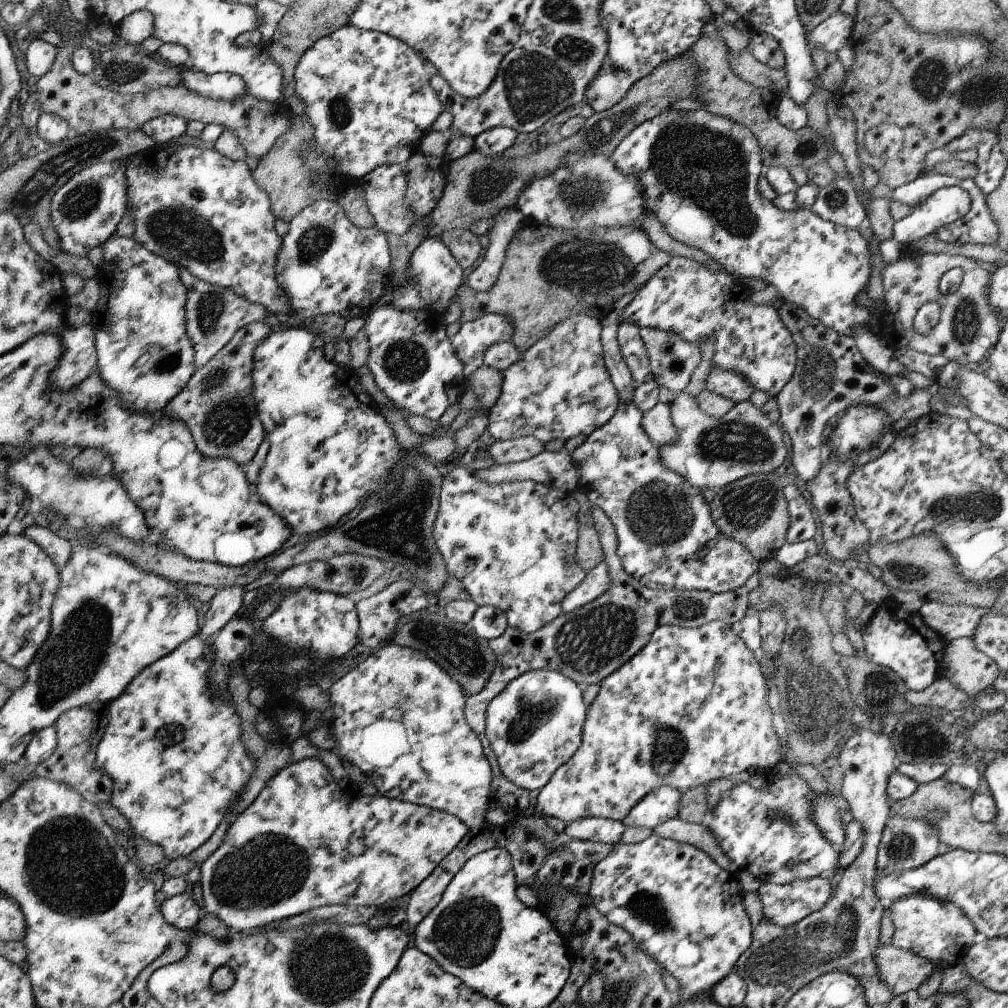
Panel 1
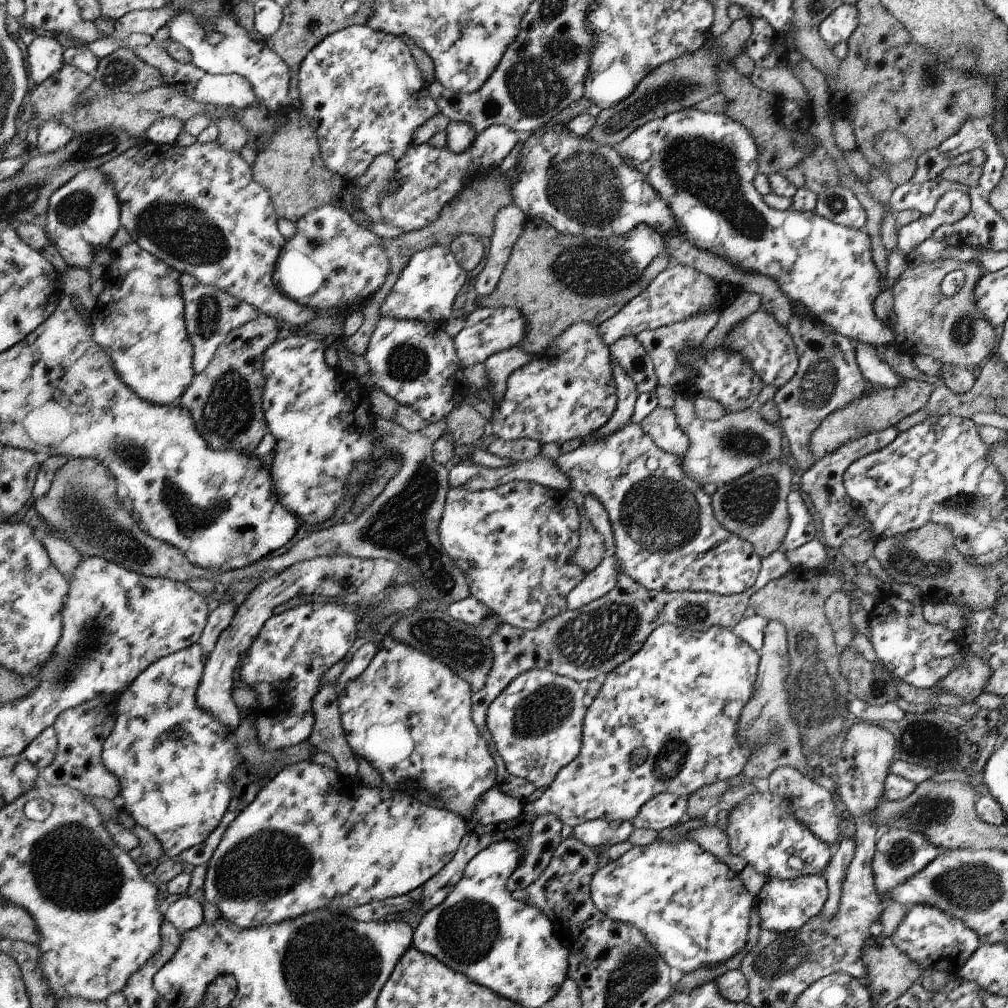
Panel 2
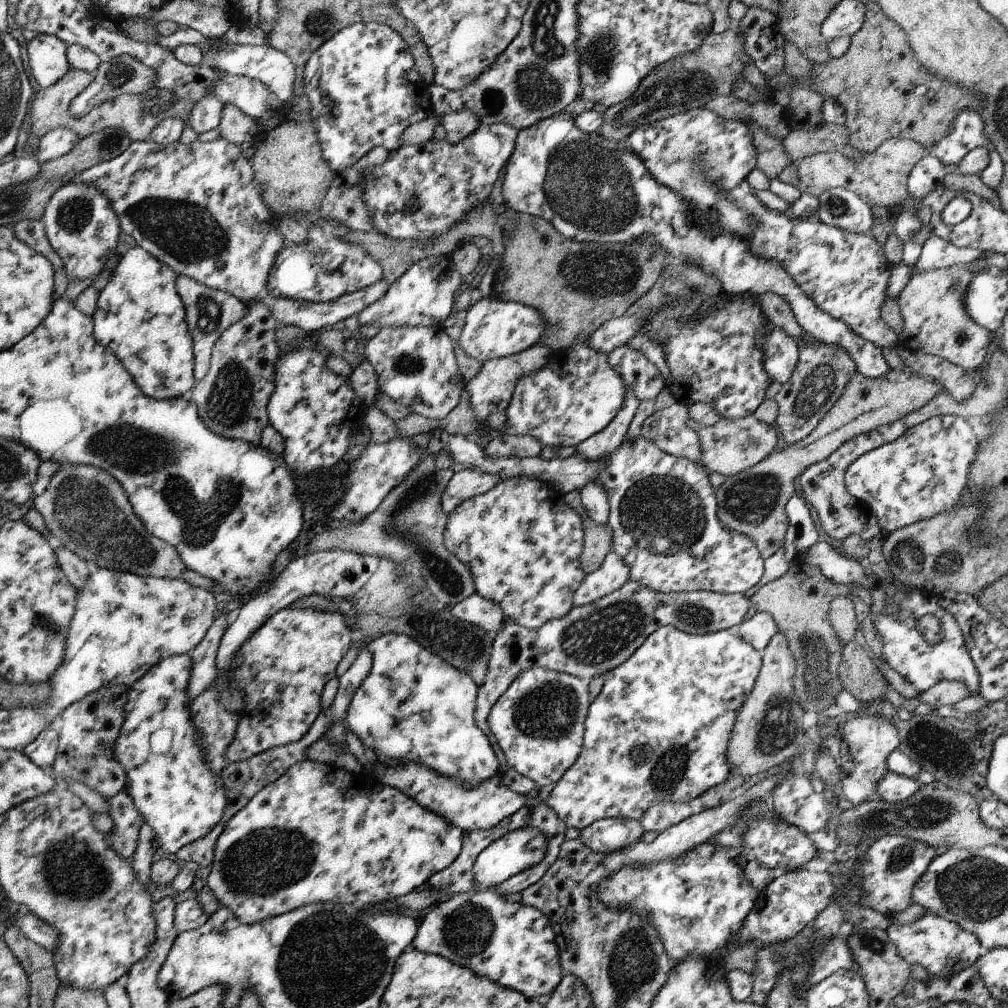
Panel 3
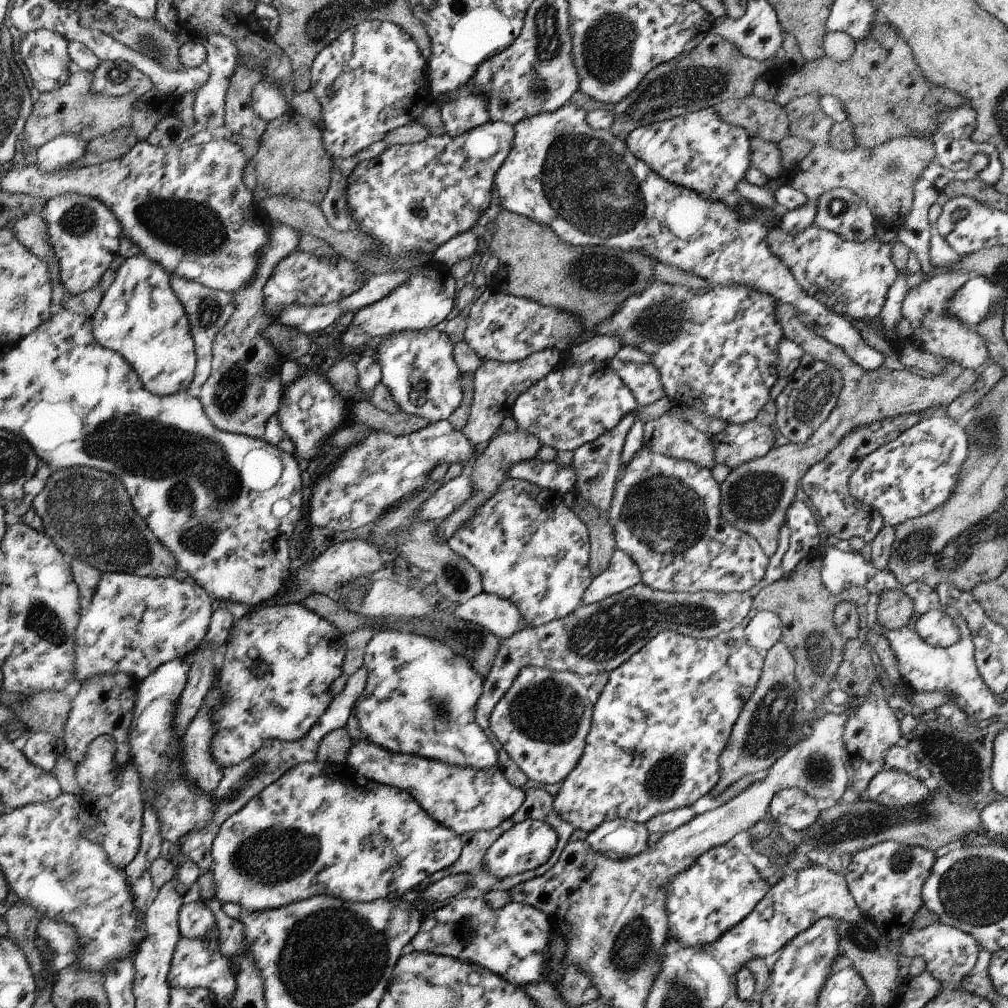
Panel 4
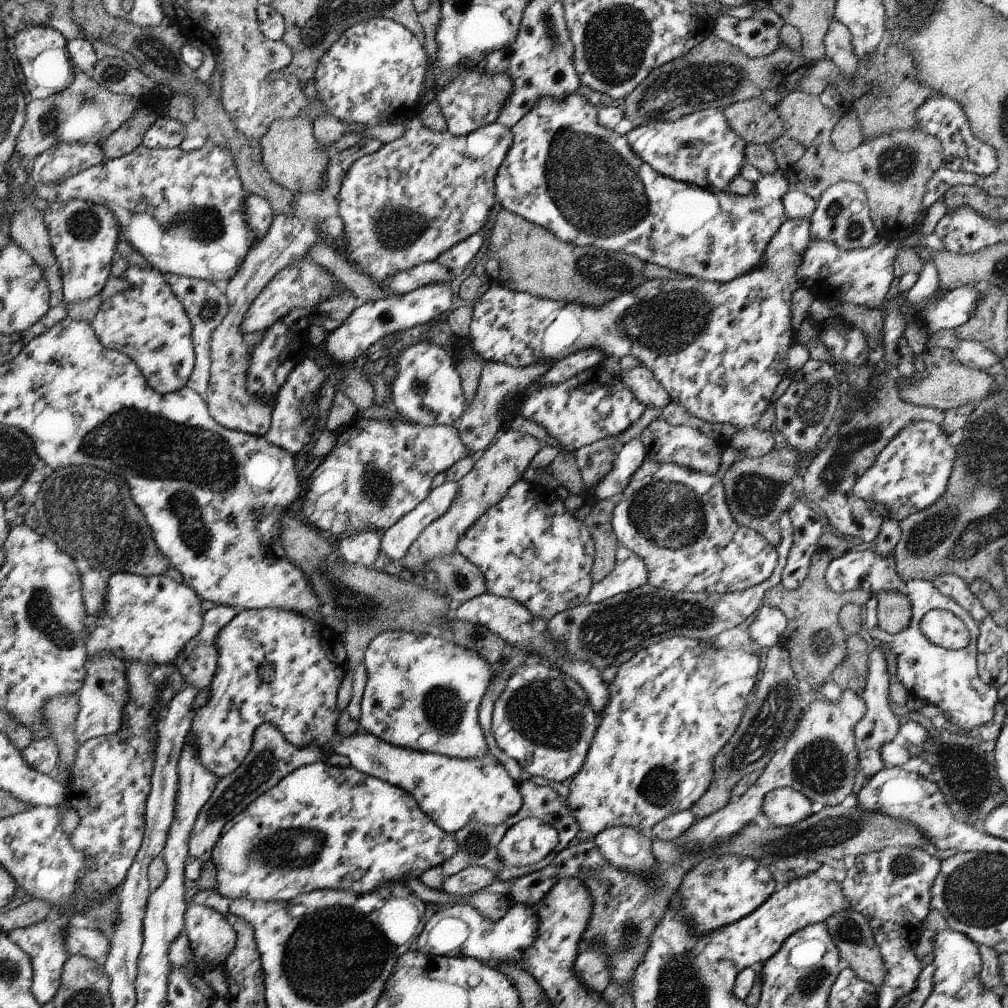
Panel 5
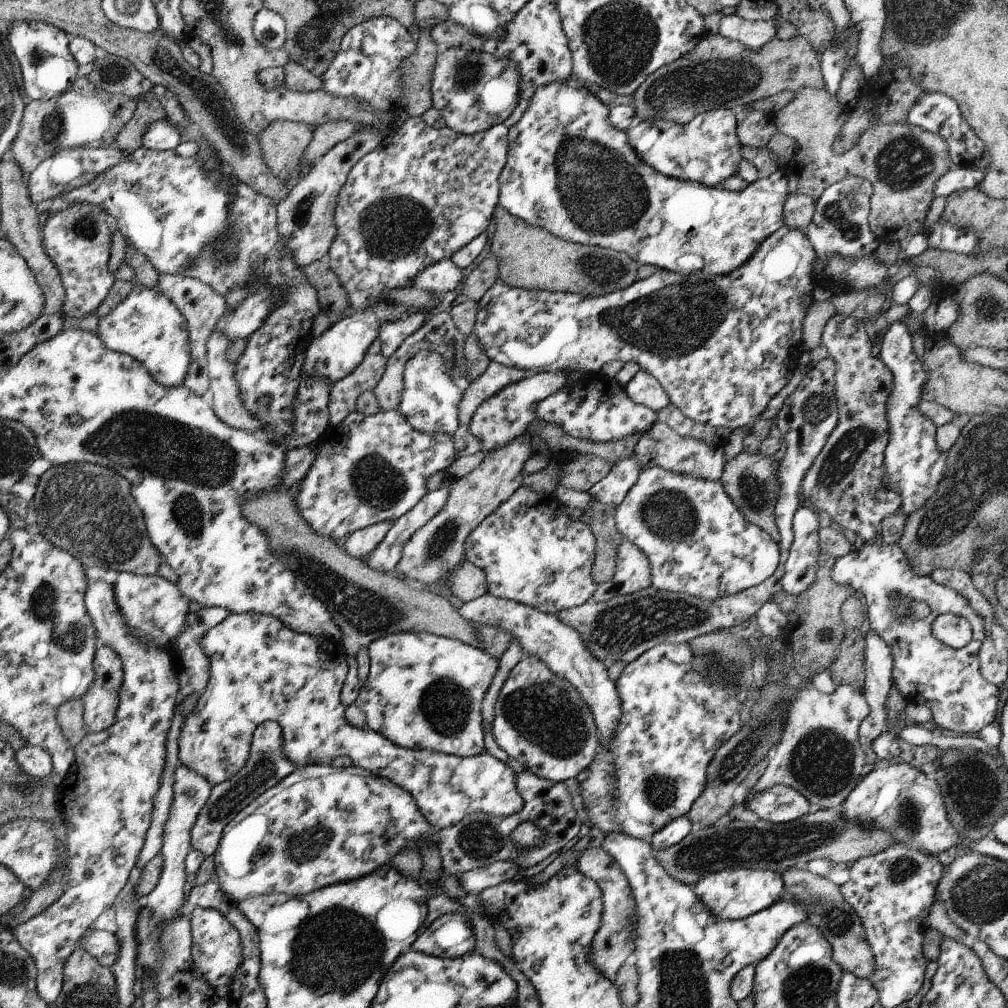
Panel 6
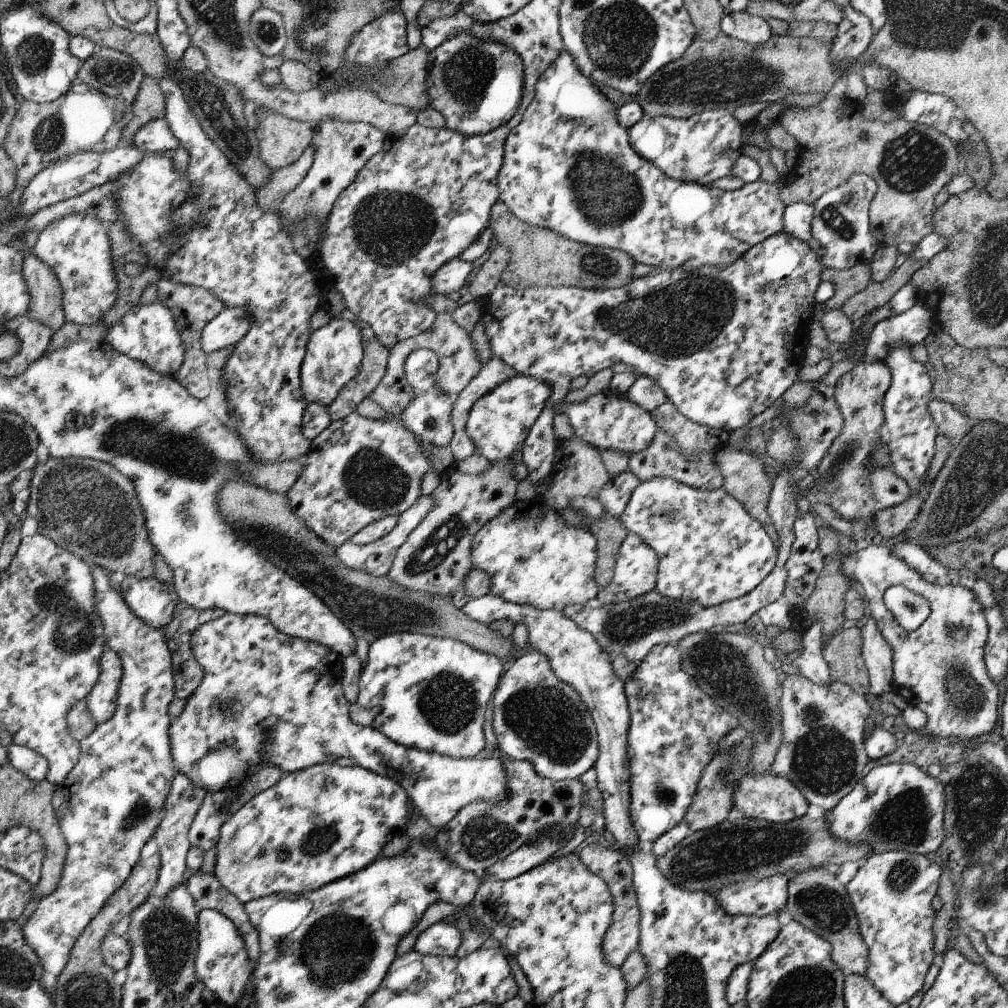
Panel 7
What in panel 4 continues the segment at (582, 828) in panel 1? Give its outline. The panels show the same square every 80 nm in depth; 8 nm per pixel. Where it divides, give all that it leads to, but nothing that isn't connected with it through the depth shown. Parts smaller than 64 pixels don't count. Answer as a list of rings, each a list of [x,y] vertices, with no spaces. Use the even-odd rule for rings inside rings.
[[[617,818],[588,833],[586,841],[599,853],[624,861],[649,848],[649,833],[645,824]]]

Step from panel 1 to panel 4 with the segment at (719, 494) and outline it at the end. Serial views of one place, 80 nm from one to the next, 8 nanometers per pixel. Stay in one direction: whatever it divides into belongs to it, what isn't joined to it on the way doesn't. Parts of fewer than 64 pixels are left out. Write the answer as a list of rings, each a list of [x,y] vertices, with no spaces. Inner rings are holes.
[[[778,299],[776,308],[776,319],[782,326],[783,336],[800,345],[805,354],[811,354],[816,360],[829,363],[831,367],[841,371],[844,388],[830,418],[808,441],[804,444],[788,443],[774,447],[765,457],[745,462],[732,469],[721,484],[723,517],[738,527],[738,530],[746,531],[757,538],[769,558],[772,558],[780,546],[781,526],[786,525],[785,520],[792,501],[800,496],[802,477],[830,450],[836,448],[845,434],[883,418],[922,412],[933,407],[942,407],[942,410],[952,407],[958,398],[975,389],[974,384],[978,382],[980,376],[975,370],[962,369],[950,361],[948,362],[950,368],[930,378],[924,378],[906,368],[890,364],[867,371],[839,346],[830,344],[825,338],[812,332],[800,320],[797,308],[793,304],[782,303]]]

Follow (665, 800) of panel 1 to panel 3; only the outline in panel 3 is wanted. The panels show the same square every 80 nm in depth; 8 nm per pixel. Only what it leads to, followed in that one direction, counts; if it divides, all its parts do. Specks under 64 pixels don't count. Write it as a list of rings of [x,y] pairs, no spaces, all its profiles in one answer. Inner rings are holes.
[[[664,801],[654,803],[640,818],[641,825],[645,832],[656,830],[664,833],[671,826],[680,824],[688,817],[692,817],[692,809],[688,803],[675,803]]]

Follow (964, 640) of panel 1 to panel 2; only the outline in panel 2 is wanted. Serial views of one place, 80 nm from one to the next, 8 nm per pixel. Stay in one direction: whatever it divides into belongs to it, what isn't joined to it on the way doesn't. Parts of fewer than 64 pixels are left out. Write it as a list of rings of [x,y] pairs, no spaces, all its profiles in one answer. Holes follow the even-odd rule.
[[[965,646],[962,647],[962,652],[964,652],[966,662],[954,668],[948,676],[938,682],[936,688],[958,696],[963,703],[972,703],[976,697],[985,692],[992,670],[984,658],[970,654]]]

